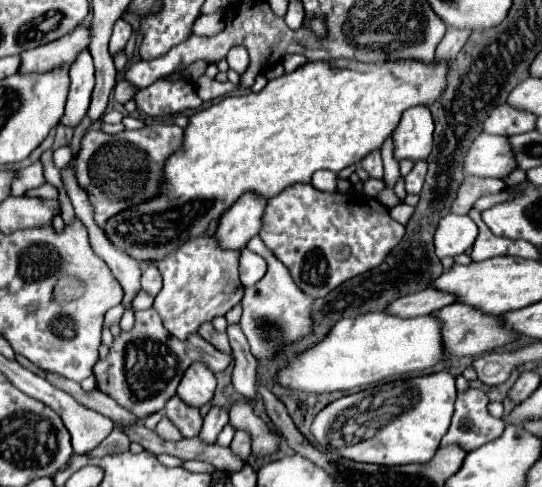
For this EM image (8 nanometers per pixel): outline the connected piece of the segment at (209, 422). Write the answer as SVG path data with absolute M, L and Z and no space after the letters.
M213 405L211 411L207 413L205 417L205 423L203 423L203 429L199 433L199 439L205 441L205 443L215 443L219 431L229 423L229 411L225 407L217 407Z

